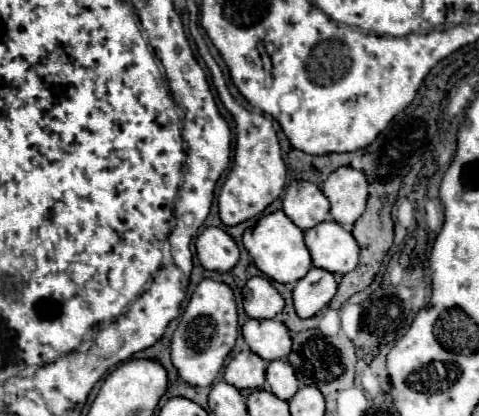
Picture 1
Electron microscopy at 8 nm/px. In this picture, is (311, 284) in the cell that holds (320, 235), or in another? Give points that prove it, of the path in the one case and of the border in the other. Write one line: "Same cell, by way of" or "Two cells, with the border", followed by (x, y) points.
Two cells, with the border (312, 267), (321, 268), (321, 270), (326, 270), (327, 272), (330, 272), (331, 274), (334, 274), (338, 277)

